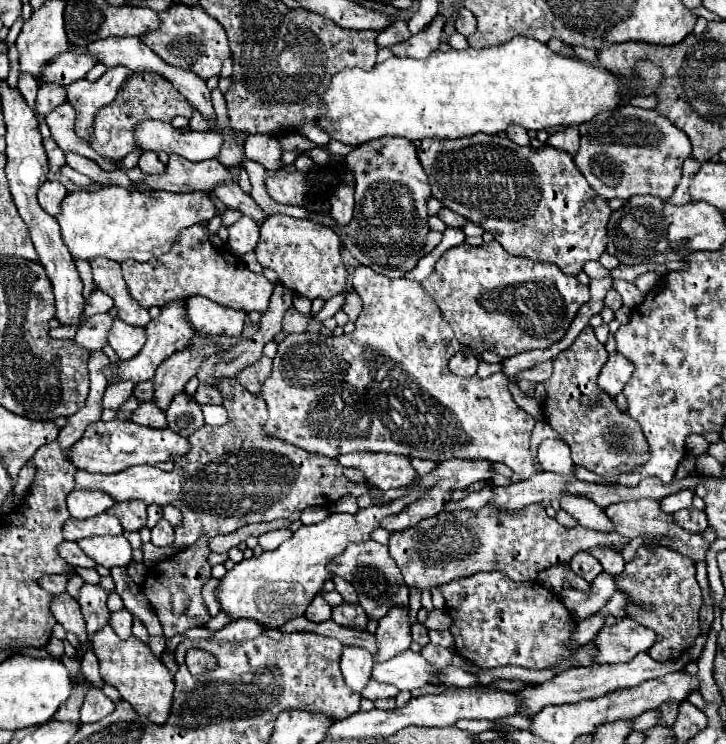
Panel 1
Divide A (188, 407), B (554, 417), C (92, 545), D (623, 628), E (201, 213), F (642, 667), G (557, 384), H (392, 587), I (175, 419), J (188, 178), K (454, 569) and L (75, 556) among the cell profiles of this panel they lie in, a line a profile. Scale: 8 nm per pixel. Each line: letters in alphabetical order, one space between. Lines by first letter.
A I
B G
C
D
E
F
H
J
K
L

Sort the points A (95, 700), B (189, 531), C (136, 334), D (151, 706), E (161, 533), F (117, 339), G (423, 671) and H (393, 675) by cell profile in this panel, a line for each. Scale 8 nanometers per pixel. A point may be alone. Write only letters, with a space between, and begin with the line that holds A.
A
B
C F
D
E
G H

